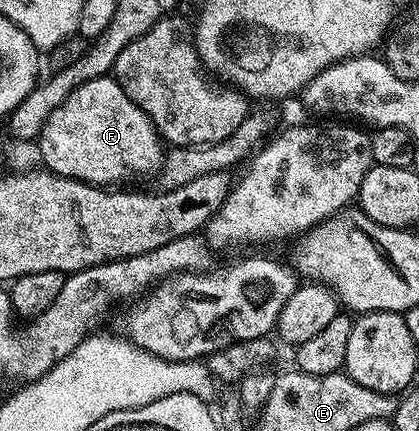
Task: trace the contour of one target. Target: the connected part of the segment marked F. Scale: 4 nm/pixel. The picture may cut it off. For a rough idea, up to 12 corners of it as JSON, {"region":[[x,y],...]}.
{"region":[[113,76],[45,120],[46,169],[115,188],[158,175],[165,143]]}

